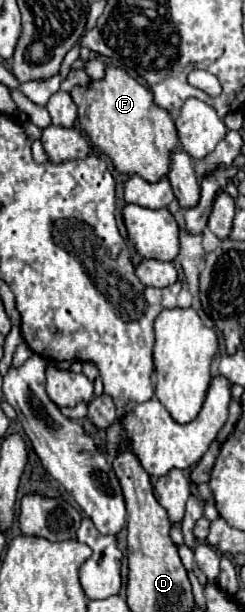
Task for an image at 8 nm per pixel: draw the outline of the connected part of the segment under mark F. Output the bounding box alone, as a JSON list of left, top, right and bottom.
[71,67,179,183]

